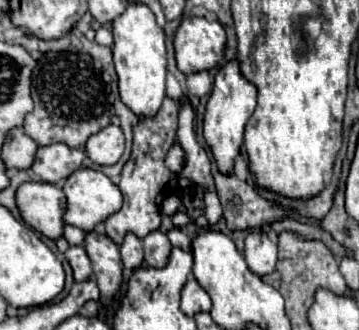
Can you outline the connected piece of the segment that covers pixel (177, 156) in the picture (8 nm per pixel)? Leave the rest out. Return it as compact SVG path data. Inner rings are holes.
M175 144L175 146L169 150L165 162L167 162L167 166L169 166L171 170L181 172L181 166L183 166L183 150L181 150L179 144Z

